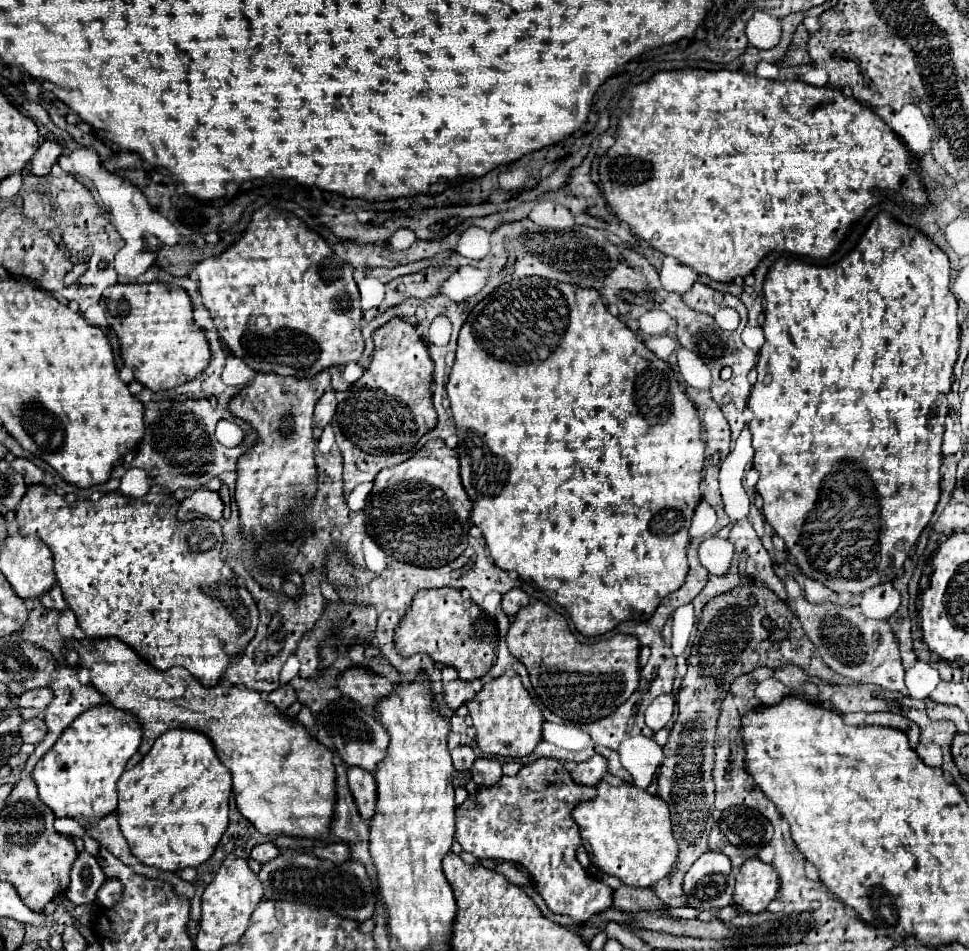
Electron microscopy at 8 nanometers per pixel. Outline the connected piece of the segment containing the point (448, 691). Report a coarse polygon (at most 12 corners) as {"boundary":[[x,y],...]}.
{"boundary":[[442,669],[444,703],[456,711],[476,691],[468,681]]}

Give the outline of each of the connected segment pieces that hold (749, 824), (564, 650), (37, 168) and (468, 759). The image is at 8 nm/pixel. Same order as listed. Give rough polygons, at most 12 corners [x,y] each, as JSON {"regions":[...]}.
{"regions":[[[744,805],[728,807],[708,835],[708,849],[732,867],[772,839],[770,821]],[[542,601],[506,637],[542,703],[572,723],[620,707],[640,643],[580,645]],[[44,141],[30,161],[34,175],[48,175],[62,155],[60,143]],[[460,745],[452,751],[456,771],[470,771],[476,761],[472,747]]]}

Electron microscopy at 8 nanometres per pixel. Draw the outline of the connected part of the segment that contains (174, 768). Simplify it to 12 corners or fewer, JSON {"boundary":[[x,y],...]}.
{"boundary":[[196,731],[160,735],[118,779],[134,857],[208,861],[230,771]]}

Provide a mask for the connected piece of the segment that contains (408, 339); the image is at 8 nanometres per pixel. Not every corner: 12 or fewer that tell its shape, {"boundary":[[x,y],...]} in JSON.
{"boundary":[[414,325],[376,329],[338,403],[366,453],[406,453],[438,423]]}

